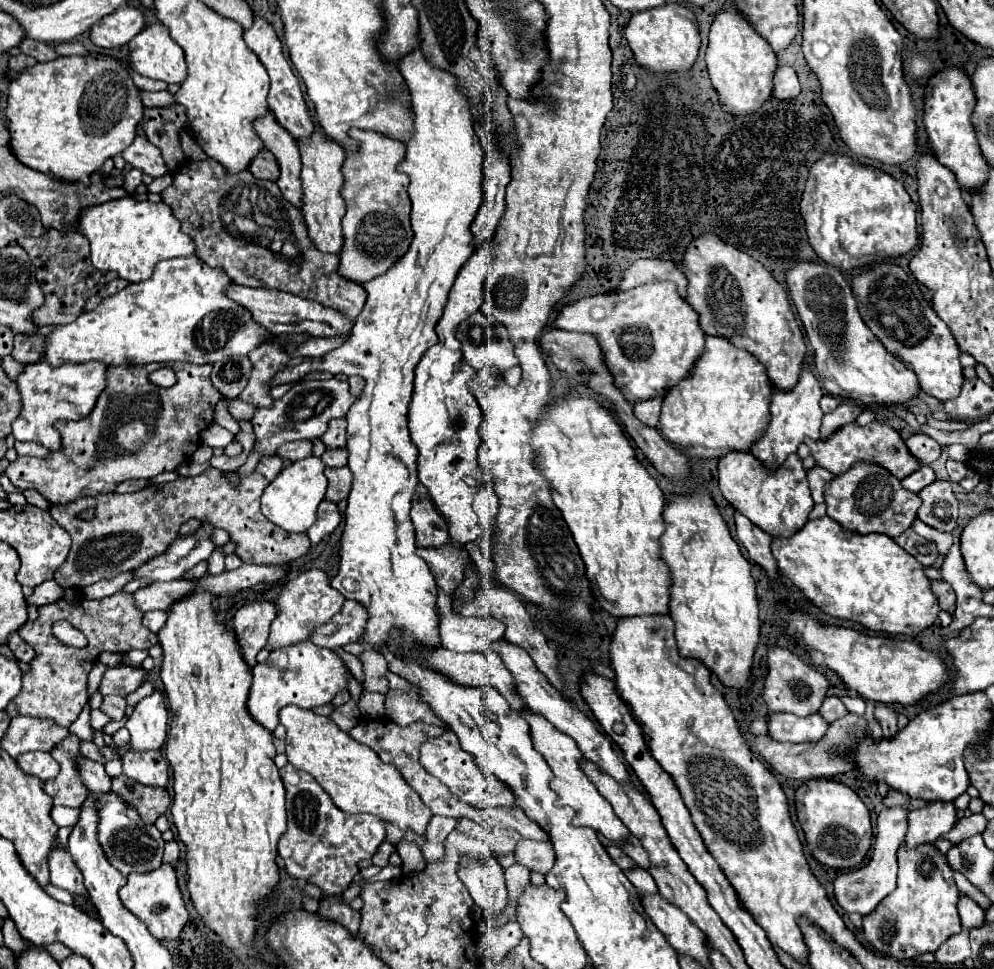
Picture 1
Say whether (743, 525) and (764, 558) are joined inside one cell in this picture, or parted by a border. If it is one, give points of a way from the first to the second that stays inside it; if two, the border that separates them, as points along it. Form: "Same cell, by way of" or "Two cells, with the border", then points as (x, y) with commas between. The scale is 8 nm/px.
Same cell, by way of (747, 544)

